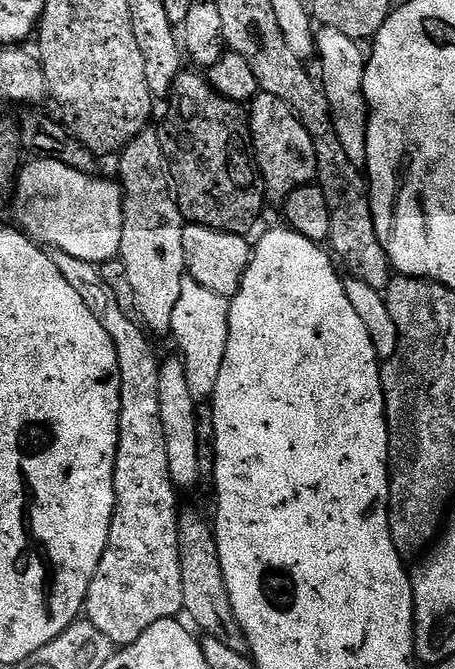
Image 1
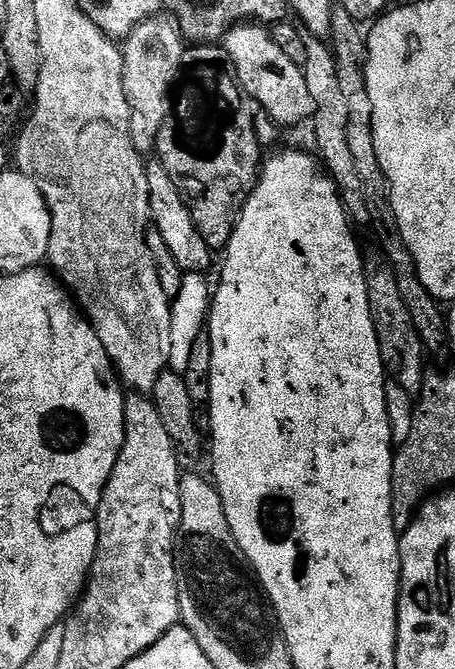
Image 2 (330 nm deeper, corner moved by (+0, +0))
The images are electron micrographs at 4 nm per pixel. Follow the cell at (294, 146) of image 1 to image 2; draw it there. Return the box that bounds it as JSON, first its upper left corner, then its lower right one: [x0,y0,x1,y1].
[222,22,313,126]

